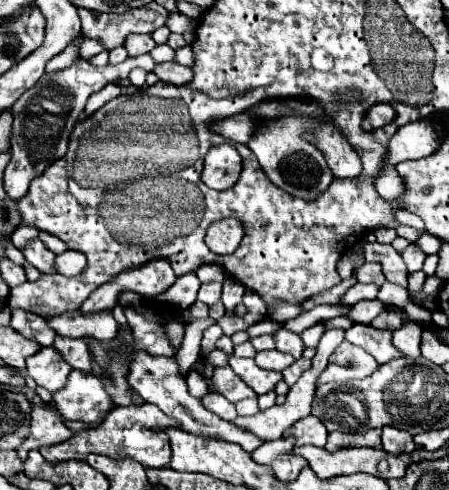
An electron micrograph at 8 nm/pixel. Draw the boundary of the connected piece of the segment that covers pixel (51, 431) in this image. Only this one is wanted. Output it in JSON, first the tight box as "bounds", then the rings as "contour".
{"bounds":[17,404,73,460],"contour":[[[55,404],[33,406],[33,410],[31,410],[31,436],[27,438],[27,442],[23,442],[17,448],[19,458],[25,460],[29,450],[53,446],[63,440],[69,440],[71,436],[73,436],[73,430],[65,424],[65,420]]]}

